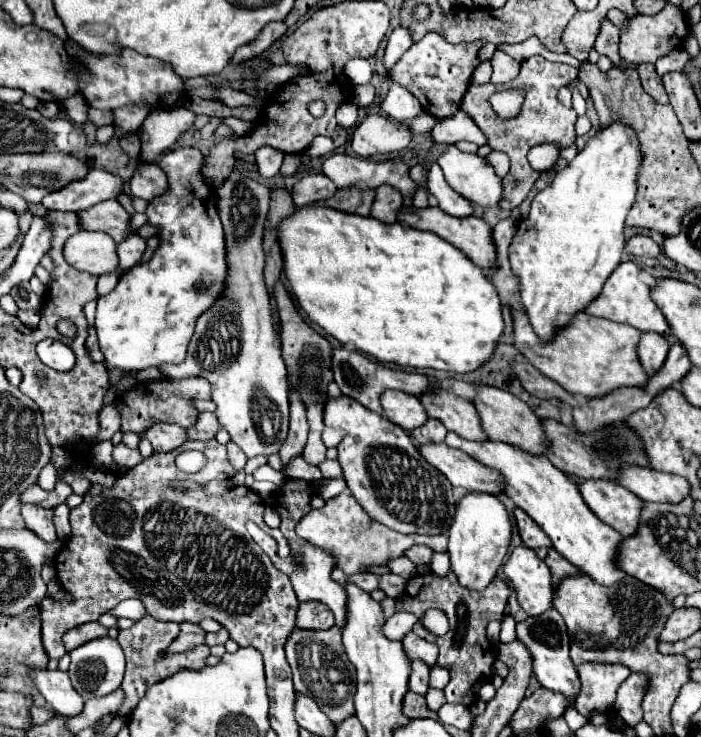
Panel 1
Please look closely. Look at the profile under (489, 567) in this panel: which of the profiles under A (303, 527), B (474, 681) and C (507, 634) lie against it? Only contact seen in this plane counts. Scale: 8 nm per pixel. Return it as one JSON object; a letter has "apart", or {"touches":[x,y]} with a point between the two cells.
{"A":{"touches":[447,542]},"B":{"touches":[467,587]},"C":"apart"}

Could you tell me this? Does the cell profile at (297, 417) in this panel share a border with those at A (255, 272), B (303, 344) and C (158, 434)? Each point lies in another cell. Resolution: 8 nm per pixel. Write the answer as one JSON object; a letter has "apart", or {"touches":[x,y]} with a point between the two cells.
{"A":{"touches":[288,421]},"B":{"touches":[305,416]},"C":"apart"}

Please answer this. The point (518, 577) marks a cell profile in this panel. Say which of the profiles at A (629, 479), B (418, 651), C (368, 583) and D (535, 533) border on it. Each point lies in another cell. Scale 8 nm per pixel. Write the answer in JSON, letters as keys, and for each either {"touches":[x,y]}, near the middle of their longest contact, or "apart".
{"A":"apart","B":"apart","C":"apart","D":{"touches":[529,547]}}

